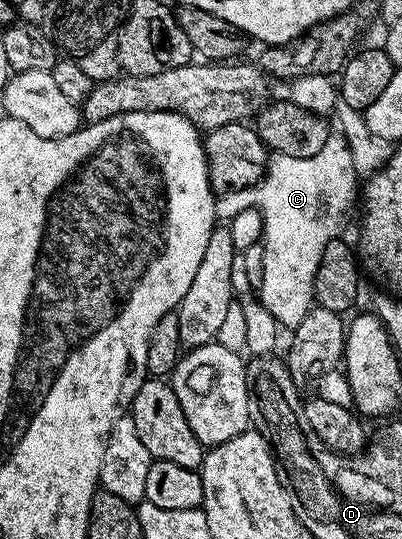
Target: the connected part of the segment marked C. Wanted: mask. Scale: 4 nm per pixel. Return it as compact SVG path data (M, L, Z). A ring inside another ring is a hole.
M332 134L324 144L319 154L310 158L292 158L291 155L275 153L266 167L266 173L258 184L236 190L217 197L214 202L214 215L222 222L228 222L236 214L246 209L258 209L264 218L263 252L270 252L264 256L264 278L261 284L315 284L316 267L324 248L344 233L343 230L356 202L356 194L360 192L357 184L358 173L352 158L352 146L347 140Z

